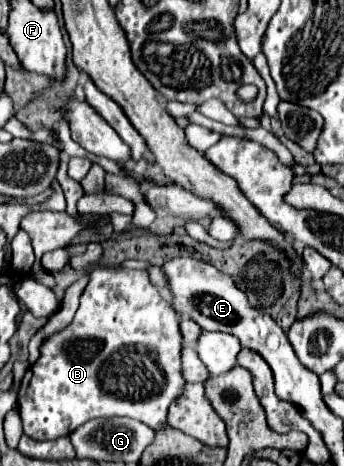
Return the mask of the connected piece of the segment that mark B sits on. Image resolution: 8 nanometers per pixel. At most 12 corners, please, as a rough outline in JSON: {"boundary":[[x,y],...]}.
{"boundary":[[92,270],[18,392],[24,434],[168,426],[180,316],[146,270]]}

